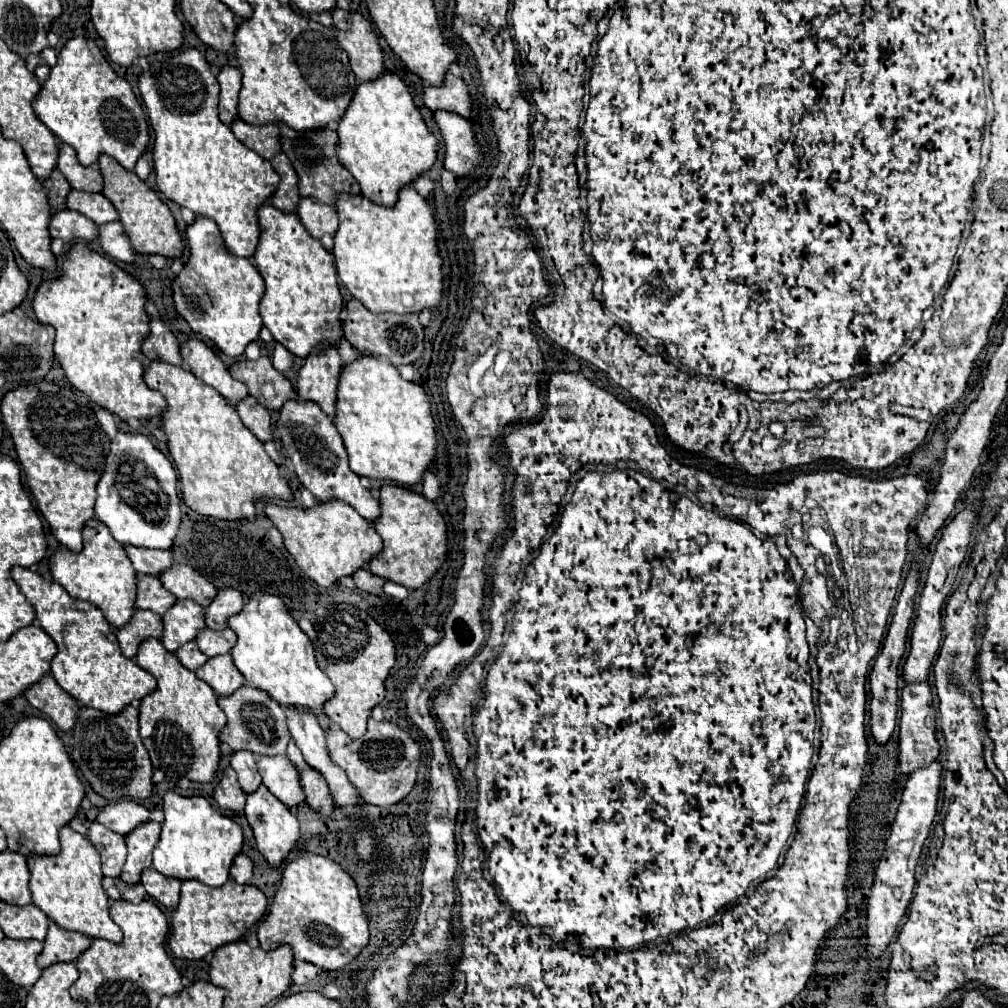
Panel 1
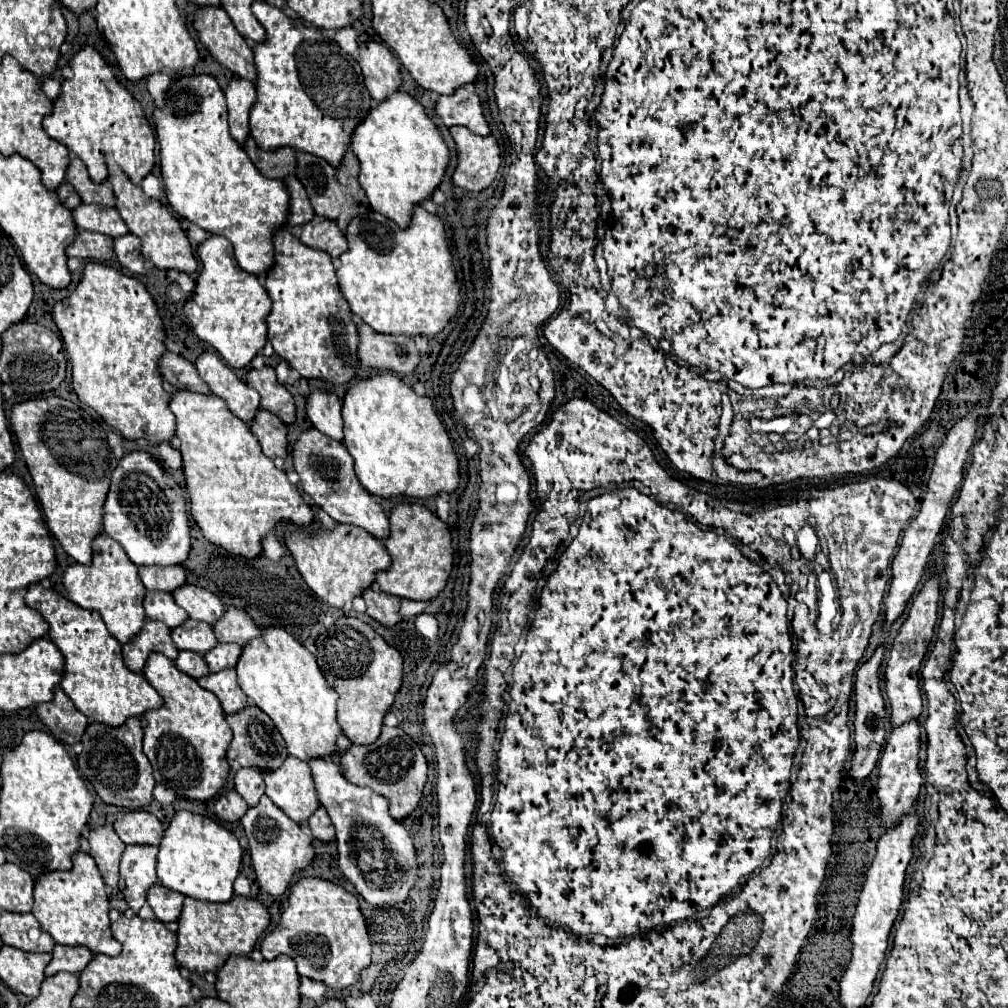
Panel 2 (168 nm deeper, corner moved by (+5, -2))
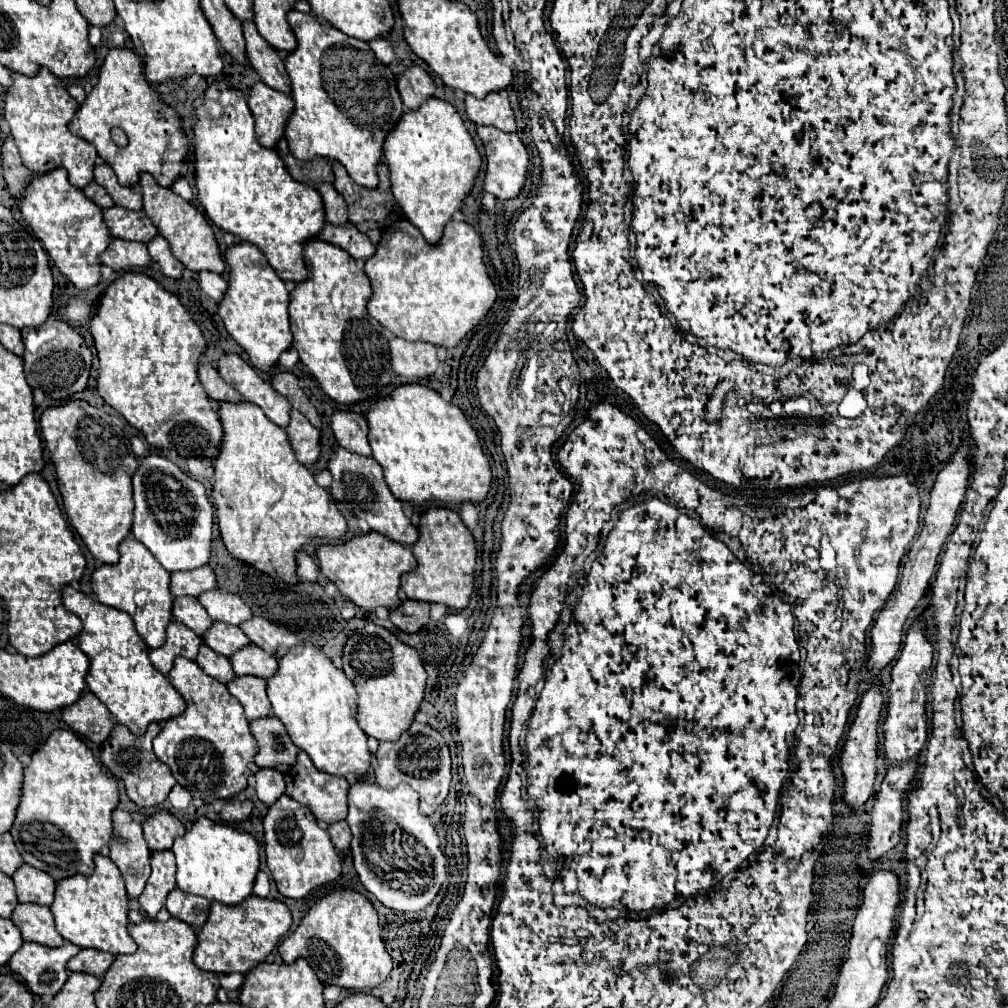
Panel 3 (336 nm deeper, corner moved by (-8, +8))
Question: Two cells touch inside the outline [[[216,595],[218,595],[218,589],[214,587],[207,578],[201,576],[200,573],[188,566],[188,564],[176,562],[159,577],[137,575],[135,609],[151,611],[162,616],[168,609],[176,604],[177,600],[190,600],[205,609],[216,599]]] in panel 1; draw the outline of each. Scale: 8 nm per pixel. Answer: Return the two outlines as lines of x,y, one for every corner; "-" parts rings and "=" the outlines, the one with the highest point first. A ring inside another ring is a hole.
174,563
159,576
159,579
164,588
176,596
177,600
193,601
203,609
218,595
218,589
188,564
=
137,575
135,609
151,611
162,616
176,604
177,598
164,588
157,576

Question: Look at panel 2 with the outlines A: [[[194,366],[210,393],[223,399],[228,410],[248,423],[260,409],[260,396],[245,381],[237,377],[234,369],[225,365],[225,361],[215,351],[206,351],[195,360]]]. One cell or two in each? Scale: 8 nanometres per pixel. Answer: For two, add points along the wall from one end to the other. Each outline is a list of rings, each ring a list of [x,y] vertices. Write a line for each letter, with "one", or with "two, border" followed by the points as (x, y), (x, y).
A: one

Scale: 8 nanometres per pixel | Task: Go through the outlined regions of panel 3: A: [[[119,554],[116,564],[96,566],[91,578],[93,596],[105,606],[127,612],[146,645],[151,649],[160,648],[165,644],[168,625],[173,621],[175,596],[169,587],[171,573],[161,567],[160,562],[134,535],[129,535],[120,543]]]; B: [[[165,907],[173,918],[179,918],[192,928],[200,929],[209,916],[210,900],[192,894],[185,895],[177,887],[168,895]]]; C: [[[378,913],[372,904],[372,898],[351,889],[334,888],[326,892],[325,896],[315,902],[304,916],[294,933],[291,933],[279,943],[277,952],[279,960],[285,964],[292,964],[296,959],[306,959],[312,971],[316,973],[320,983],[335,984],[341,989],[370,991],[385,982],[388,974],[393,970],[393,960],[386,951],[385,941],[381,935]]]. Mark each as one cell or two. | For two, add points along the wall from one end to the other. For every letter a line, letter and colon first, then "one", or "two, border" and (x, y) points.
A: one
B: one
C: one

